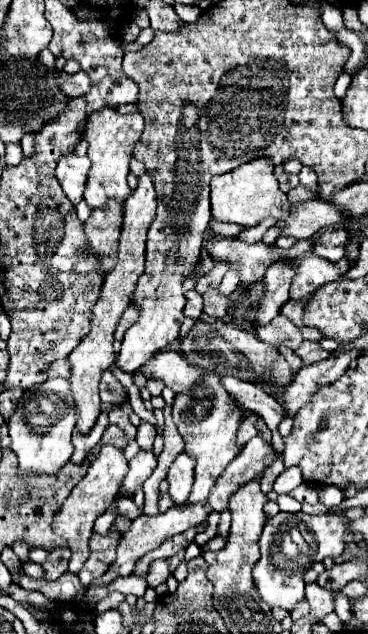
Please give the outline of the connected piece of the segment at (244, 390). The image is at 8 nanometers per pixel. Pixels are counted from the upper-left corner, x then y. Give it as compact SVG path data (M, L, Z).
M220 377L220 383L242 409L258 413L270 431L278 429L278 423L284 417L284 409L272 395L268 395L264 389L256 385L238 381L236 377Z

